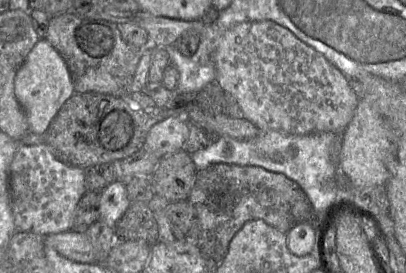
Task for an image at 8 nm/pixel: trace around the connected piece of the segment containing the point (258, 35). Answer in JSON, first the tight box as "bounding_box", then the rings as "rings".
{"bounding_box":[213,21,359,134],"rings":[[[272,21],[233,26],[221,37],[213,60],[216,82],[237,101],[243,118],[260,131],[343,134],[359,101],[348,77],[290,30]]]}

